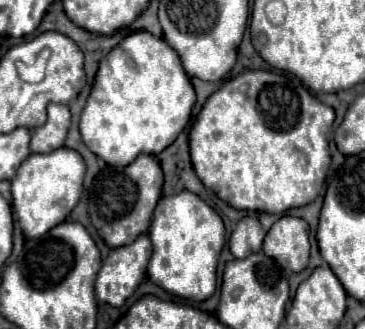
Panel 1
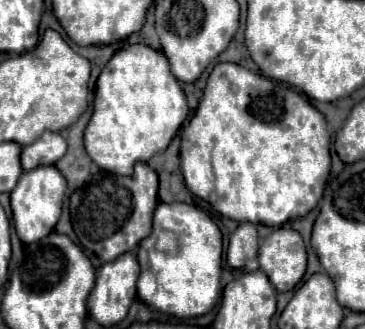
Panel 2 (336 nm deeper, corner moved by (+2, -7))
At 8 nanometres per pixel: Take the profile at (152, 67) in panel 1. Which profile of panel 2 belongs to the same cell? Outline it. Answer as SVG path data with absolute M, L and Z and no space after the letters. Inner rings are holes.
M142 43L126 45L112 55L96 81L94 113L84 131L86 153L104 171L132 175L134 163L166 151L186 117L186 95L170 73L166 55Z

